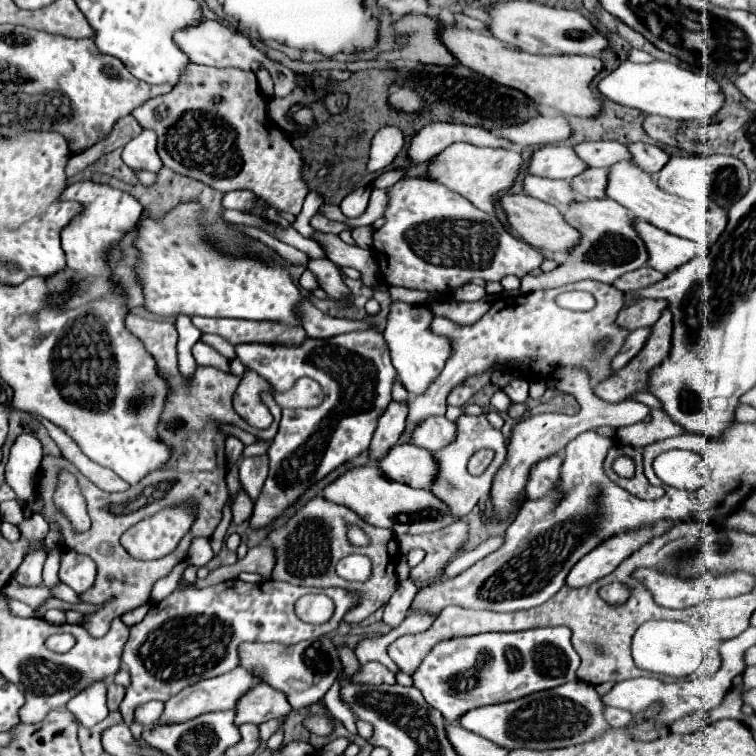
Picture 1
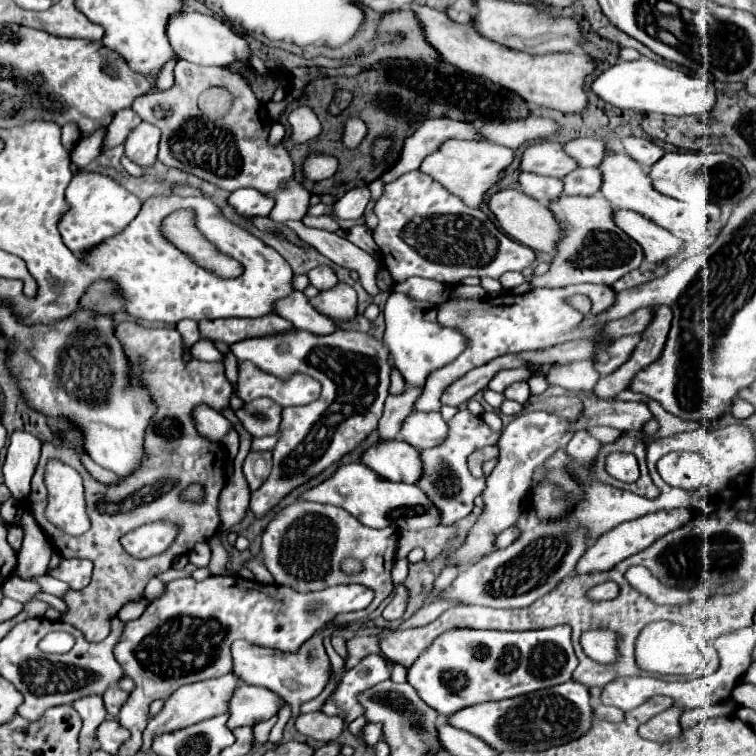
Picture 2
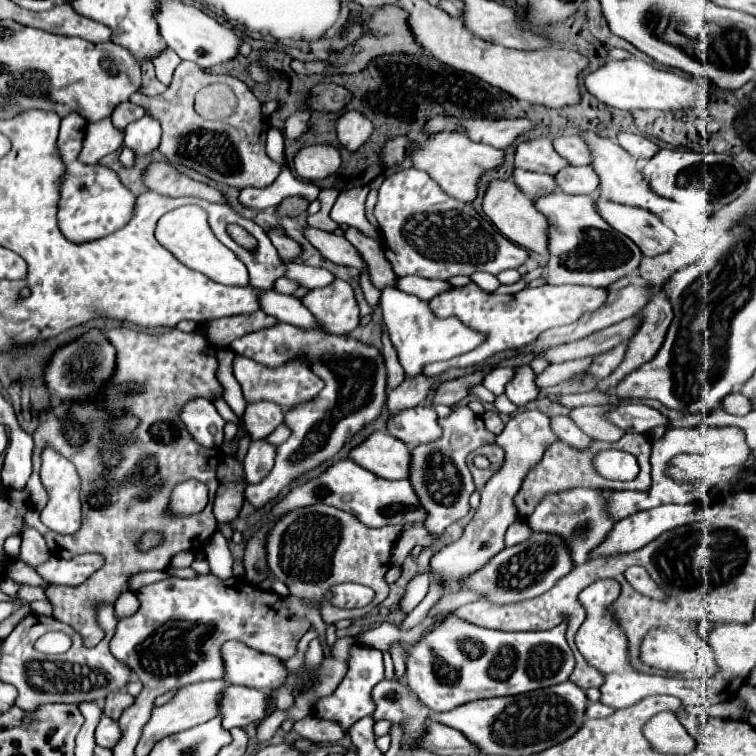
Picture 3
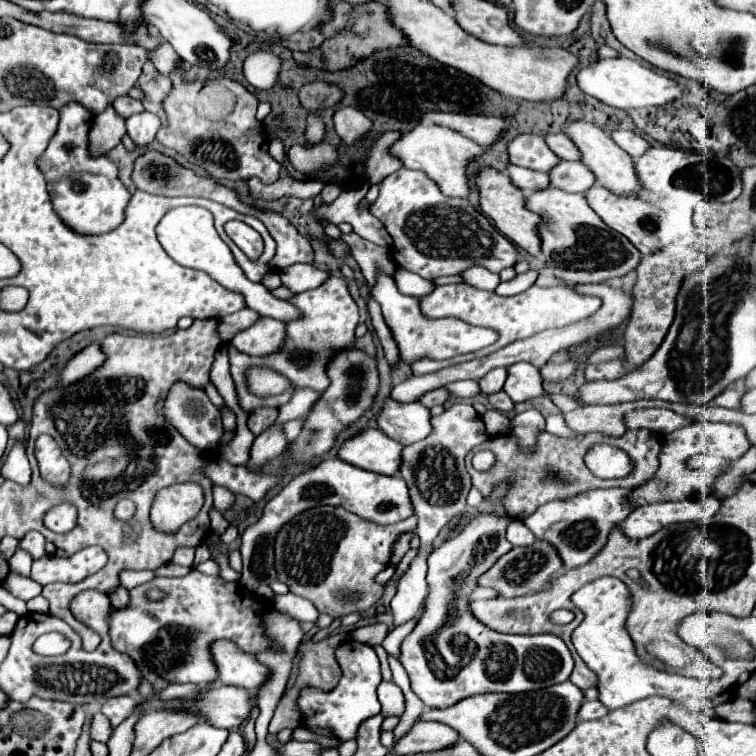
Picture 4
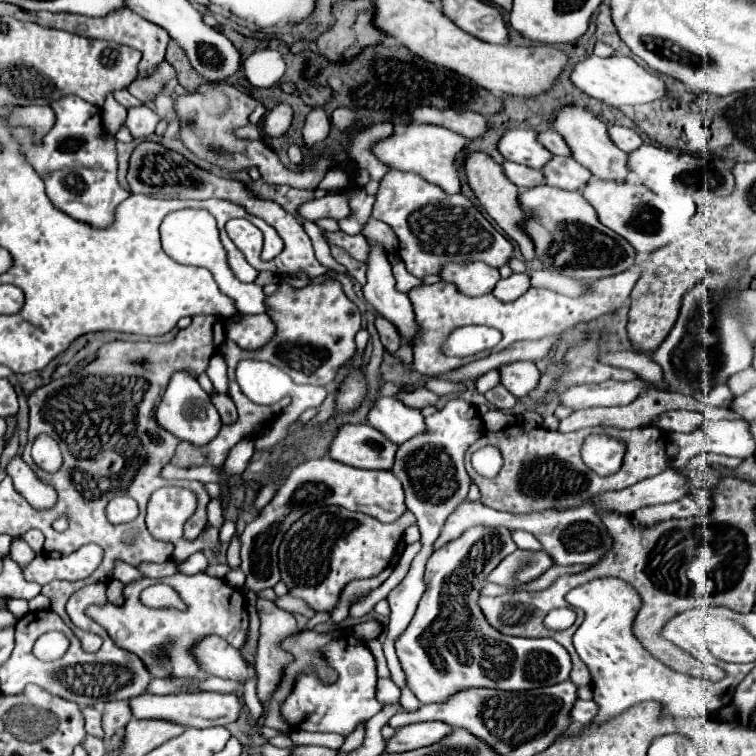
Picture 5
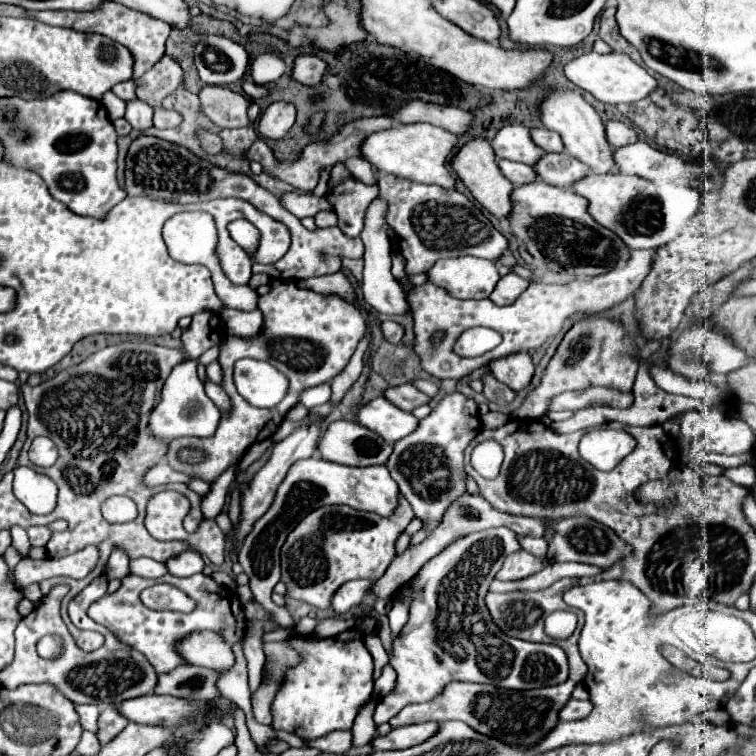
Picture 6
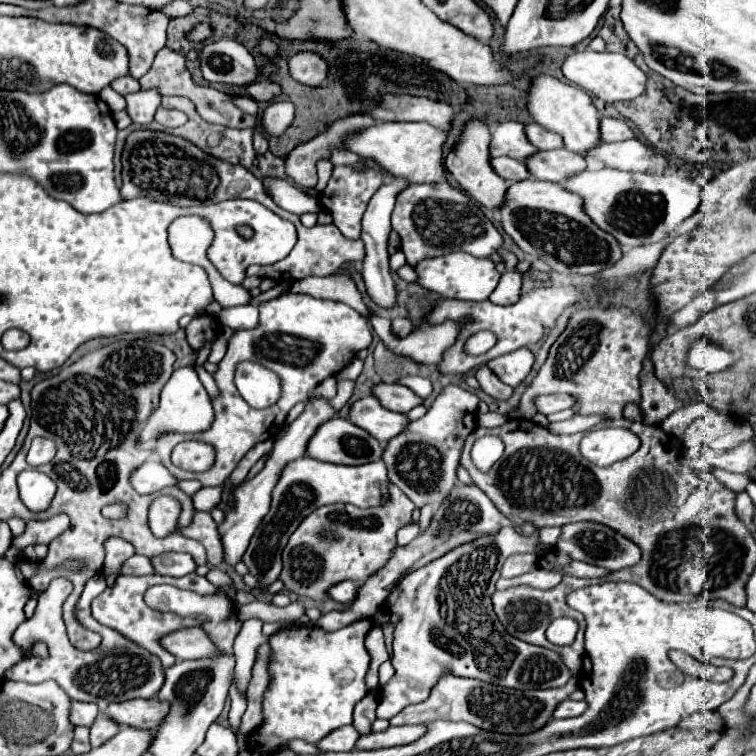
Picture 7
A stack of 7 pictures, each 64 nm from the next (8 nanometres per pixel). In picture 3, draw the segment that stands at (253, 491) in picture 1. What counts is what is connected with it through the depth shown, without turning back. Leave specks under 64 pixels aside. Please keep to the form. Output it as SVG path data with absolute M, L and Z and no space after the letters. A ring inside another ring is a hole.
M264 438L250 442L248 454L244 458L244 472L246 472L248 480L260 482L264 476L268 476L268 472L274 466L276 450L278 450L278 446L266 442Z

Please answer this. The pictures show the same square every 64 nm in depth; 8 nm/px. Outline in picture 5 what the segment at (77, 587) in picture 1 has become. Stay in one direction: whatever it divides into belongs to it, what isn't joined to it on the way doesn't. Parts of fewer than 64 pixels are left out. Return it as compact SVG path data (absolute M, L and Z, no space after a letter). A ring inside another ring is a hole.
M86 544L80 550L60 558L50 558L46 554L36 556L30 564L22 566L22 574L28 582L38 582L42 586L52 580L84 580L100 566L100 560L102 548Z

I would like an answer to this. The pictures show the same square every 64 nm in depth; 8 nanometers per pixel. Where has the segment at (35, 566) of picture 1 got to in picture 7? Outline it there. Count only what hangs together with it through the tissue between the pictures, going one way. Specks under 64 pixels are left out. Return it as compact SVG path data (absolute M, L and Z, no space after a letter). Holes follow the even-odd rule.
M56 514L48 520L30 520L26 522L26 530L20 536L12 538L12 546L16 550L24 550L28 544L48 544L50 540L54 540L58 534L62 534L70 524L70 518L66 514Z

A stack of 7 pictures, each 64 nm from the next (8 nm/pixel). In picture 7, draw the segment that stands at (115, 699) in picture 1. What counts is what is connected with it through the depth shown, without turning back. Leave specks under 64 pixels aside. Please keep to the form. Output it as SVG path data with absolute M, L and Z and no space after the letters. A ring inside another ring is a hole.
M98 716L98 718L94 720L94 724L90 726L90 746L96 748L96 746L104 744L104 742L110 740L118 730L120 730L120 728L118 728L116 722L112 722L112 720L104 718L104 716Z

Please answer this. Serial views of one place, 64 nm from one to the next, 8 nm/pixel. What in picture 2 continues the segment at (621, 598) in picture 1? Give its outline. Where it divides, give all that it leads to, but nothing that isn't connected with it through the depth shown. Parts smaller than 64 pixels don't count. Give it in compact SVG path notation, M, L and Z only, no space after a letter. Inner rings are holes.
M604 582L604 584L598 584L592 590L588 590L588 598L592 602L602 602L602 600L616 598L618 592L620 592L620 588L618 588L616 582Z

